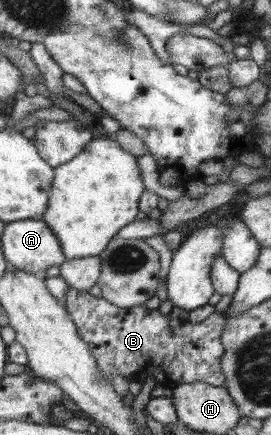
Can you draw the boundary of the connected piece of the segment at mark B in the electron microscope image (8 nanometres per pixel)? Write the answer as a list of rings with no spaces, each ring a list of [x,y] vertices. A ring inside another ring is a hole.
[[[73,287],[67,291],[65,301],[81,339],[92,347],[102,377],[121,375],[127,380],[141,382],[154,378],[156,384],[170,386],[203,382],[221,387],[227,382],[221,367],[225,354],[221,341],[226,325],[224,313],[215,311],[202,322],[186,322],[173,329],[169,325],[170,314],[163,315],[159,308],[150,309],[145,304],[120,308],[109,300],[93,297],[87,291],[77,291]]]

